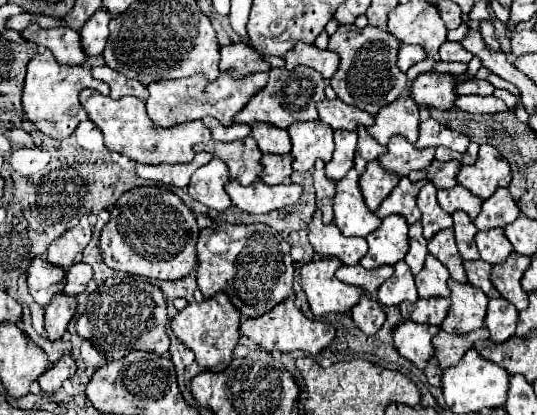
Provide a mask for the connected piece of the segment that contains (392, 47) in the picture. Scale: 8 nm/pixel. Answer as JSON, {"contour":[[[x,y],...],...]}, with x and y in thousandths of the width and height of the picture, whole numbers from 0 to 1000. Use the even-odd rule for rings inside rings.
{"contour":[[[631,65],[613,94],[613,118],[628,123],[635,137],[628,176],[613,190],[628,234],[650,253],[687,267],[691,277],[702,277],[709,258],[732,248],[758,210],[758,181],[739,161],[743,113],[747,99],[721,70],[706,70],[702,89],[687,89],[672,70]]]}

